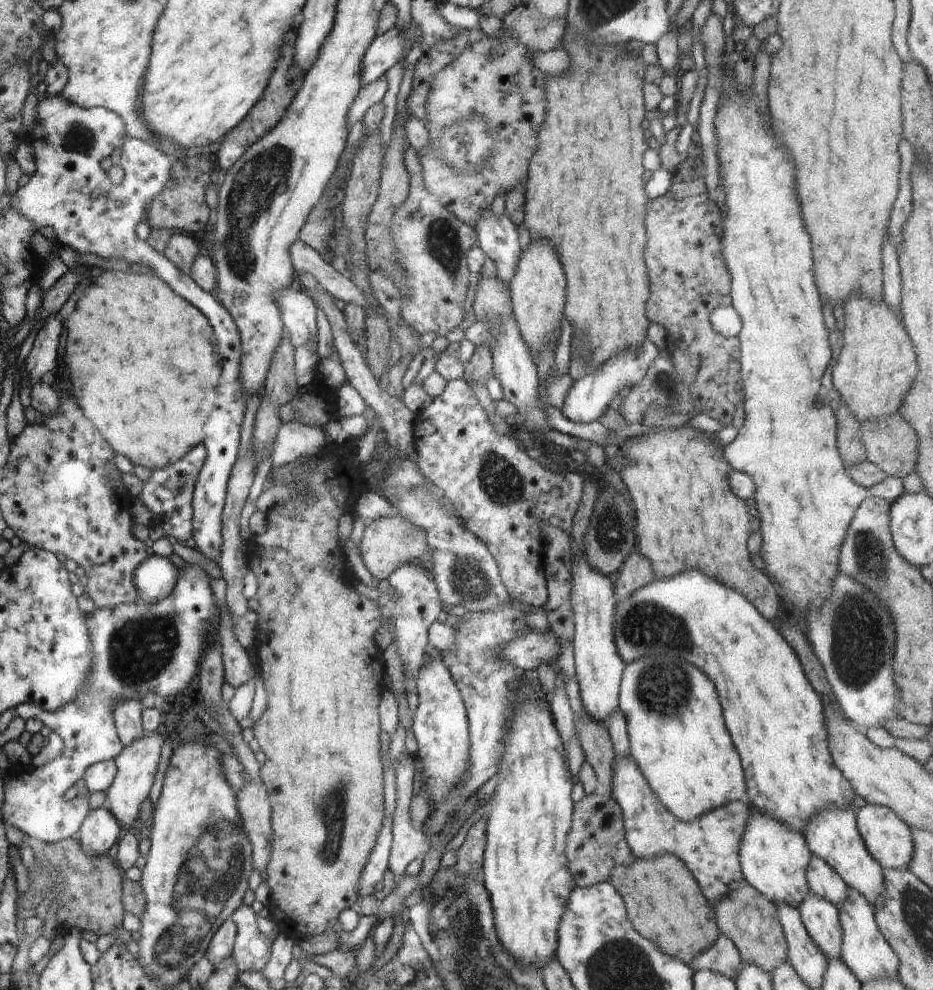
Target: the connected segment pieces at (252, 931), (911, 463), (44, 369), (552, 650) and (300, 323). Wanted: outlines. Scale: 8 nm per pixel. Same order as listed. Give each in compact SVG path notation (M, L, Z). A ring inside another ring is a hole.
M243 903L232 914L231 919L236 924L237 932L232 952L232 960L239 972L260 972L272 958L274 938L262 934L256 922L256 913L251 906Z
M900 413L892 414L890 418L880 422L861 423L860 435L862 436L862 448L865 449L866 460L878 465L887 475L902 480L915 471L917 463L915 430L902 418Z
M51 317L39 330L32 349L24 362L27 374L33 381L39 381L40 377L56 368L60 332L62 332L64 324L60 317Z
M530 630L522 638L516 638L502 646L500 657L512 666L518 666L522 671L534 674L543 662L551 666L558 658L560 648L562 646L558 636L551 630L544 634Z
M291 288L280 290L276 294L276 304L280 308L283 328L290 336L290 342L296 349L300 346L316 344L317 305L306 292L295 292Z

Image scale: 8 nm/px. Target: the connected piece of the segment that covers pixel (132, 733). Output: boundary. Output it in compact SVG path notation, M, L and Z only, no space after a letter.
M120 700L114 707L114 722L123 747L130 746L134 740L143 737L144 727L140 718L142 710L144 706L136 700Z

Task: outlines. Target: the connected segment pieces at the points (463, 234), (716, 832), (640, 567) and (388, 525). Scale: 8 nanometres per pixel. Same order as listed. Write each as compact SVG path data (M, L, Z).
M410 146L404 152L404 166L409 174L408 198L394 210L390 226L390 236L398 250L398 262L402 262L408 286L401 318L420 335L434 332L438 337L446 337L465 318L464 304L470 284L466 255L478 244L478 238L471 226L460 222L426 190L420 156Z
M632 757L617 758L612 778L611 794L622 808L626 842L634 859L674 854L684 862L696 882L700 882L702 894L710 906L720 902L732 885L743 879L738 851L750 818L748 803L731 802L692 822L682 822L654 796L648 780L642 776Z
M633 550L622 563L616 577L613 579L616 600L626 600L630 594L652 584L656 579L650 560L646 560L642 554Z
M398 513L390 518L379 518L365 525L360 543L360 554L368 572L378 580L388 578L404 562L420 564L422 568L432 571L432 548L426 544L424 534L408 518Z

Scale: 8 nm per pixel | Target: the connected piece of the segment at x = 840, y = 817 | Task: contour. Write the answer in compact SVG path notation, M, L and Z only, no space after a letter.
M834 809L821 812L816 818L808 820L803 835L812 856L828 862L834 872L844 880L849 888L858 890L866 902L876 910L884 898L883 868L872 858L857 829L855 809Z

